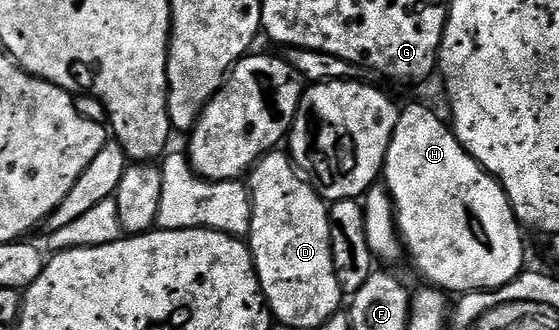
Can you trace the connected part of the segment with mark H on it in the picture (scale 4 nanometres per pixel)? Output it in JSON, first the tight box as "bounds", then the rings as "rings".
{"bounds":[383,107,525,293],"rings":[[[409,107],[400,112],[397,116],[397,124],[395,125],[395,133],[391,137],[391,145],[387,149],[387,157],[385,158],[385,170],[383,172],[383,186],[389,192],[389,196],[393,198],[393,209],[397,220],[397,234],[401,236],[401,241],[407,255],[413,258],[413,263],[417,266],[417,271],[426,280],[426,284],[432,285],[446,293],[468,293],[470,291],[496,291],[498,287],[506,287],[512,279],[516,279],[522,274],[525,263],[525,243],[521,240],[522,224],[517,222],[517,214],[514,213],[513,207],[509,204],[507,193],[497,183],[493,176],[489,175],[472,159],[467,153],[467,149],[463,149],[463,145],[459,145],[459,141],[455,137],[452,126],[448,122],[445,123],[432,111],[429,107]]]}

